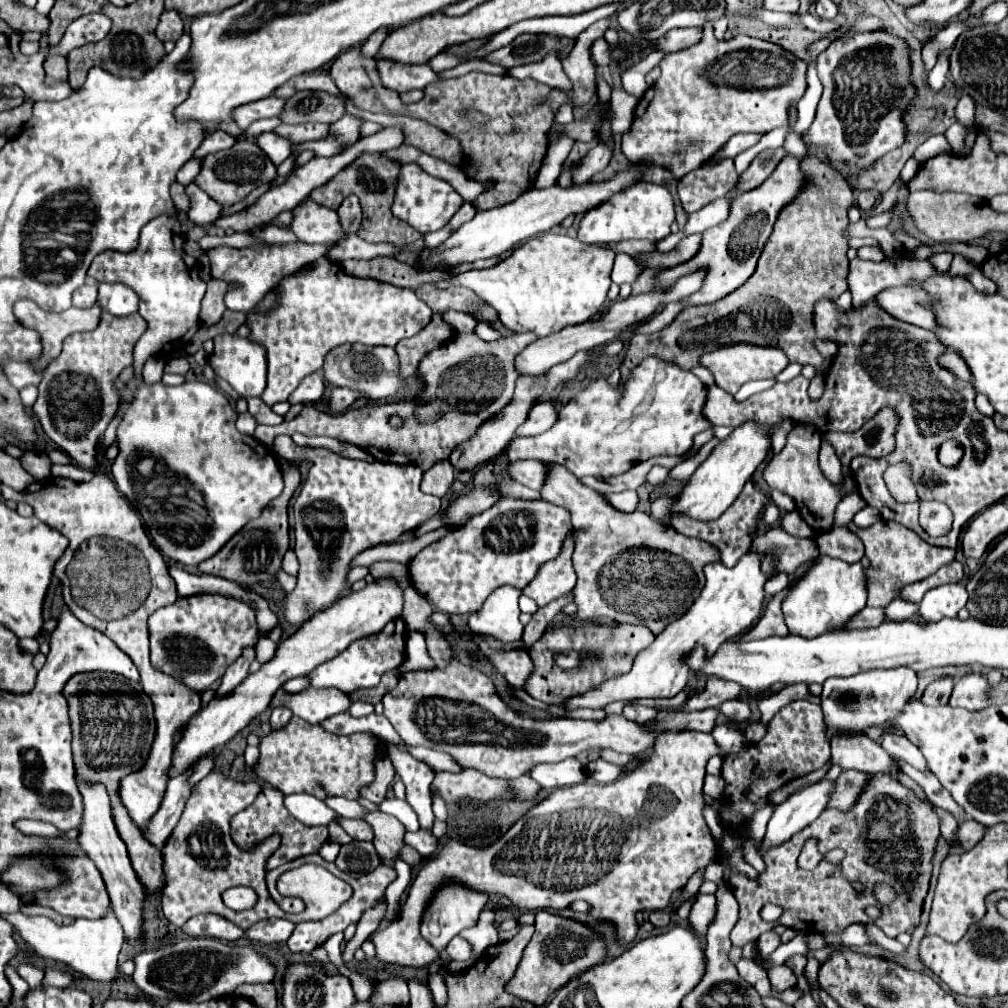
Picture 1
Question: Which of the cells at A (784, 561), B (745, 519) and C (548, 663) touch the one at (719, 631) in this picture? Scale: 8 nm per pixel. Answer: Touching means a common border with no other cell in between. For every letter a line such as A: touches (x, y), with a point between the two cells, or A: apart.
A: touches (760, 561)
B: touches (736, 563)
C: touches (613, 676)

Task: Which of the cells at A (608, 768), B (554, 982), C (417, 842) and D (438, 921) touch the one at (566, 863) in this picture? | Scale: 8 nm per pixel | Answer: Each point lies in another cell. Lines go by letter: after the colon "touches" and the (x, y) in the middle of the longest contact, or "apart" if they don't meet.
A: touches (609, 782)
B: touches (545, 909)
C: touches (435, 852)
D: touches (429, 906)

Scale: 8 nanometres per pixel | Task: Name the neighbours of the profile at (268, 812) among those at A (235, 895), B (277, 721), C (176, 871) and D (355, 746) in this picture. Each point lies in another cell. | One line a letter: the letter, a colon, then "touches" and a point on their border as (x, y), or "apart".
A: apart
B: apart
C: touches (248, 805)
D: touches (276, 788)

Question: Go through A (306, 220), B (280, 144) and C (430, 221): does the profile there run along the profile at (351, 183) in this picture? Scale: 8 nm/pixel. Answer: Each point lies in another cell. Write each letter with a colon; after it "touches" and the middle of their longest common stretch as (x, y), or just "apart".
A: touches (322, 204)
B: apart
C: touches (393, 202)

